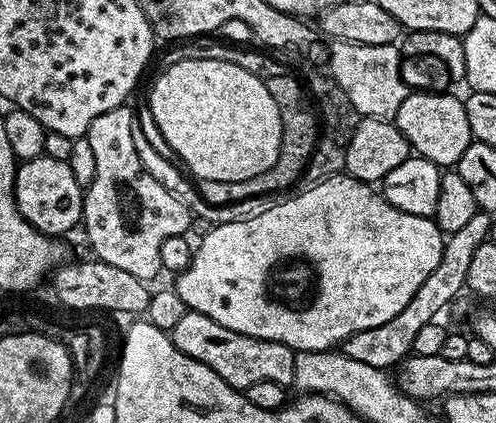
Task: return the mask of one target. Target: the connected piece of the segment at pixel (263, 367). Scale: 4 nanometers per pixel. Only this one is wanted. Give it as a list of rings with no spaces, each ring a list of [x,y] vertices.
[[[186,311],[183,319],[175,323],[171,331],[173,345],[183,351],[191,359],[211,367],[219,379],[223,379],[231,387],[245,390],[251,383],[263,383],[263,379],[271,379],[271,383],[289,387],[295,375],[295,350],[278,341],[255,339],[251,335],[239,335],[239,331],[231,331],[231,327],[223,327],[223,323],[215,323],[202,313]]]

